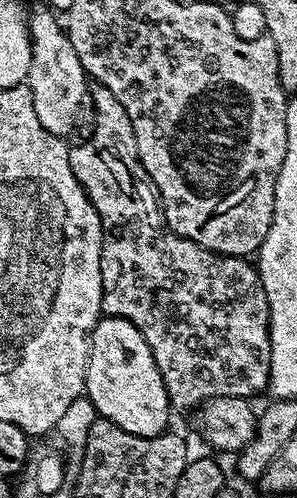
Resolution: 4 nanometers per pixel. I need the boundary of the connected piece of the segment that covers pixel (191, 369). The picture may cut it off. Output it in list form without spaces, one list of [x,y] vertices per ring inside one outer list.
[[[97,83],[90,88],[90,108],[91,104],[96,111],[92,133],[85,144],[73,143],[68,157],[88,201],[100,215],[104,231],[100,259],[101,313],[128,320],[140,331],[142,338],[146,338],[173,409],[199,409],[216,396],[252,398],[255,392],[263,393],[270,374],[270,334],[268,303],[257,265],[242,256],[217,256],[215,252],[175,236],[164,222],[158,197],[145,179],[144,168],[136,157],[134,126],[130,114],[126,114],[126,106],[122,106],[106,86]]]

